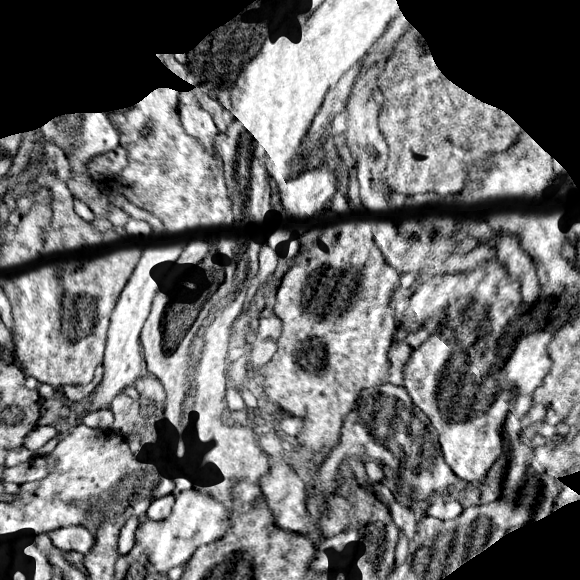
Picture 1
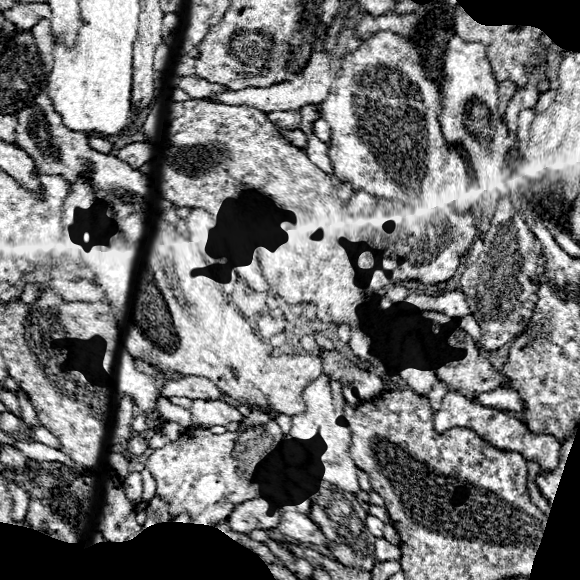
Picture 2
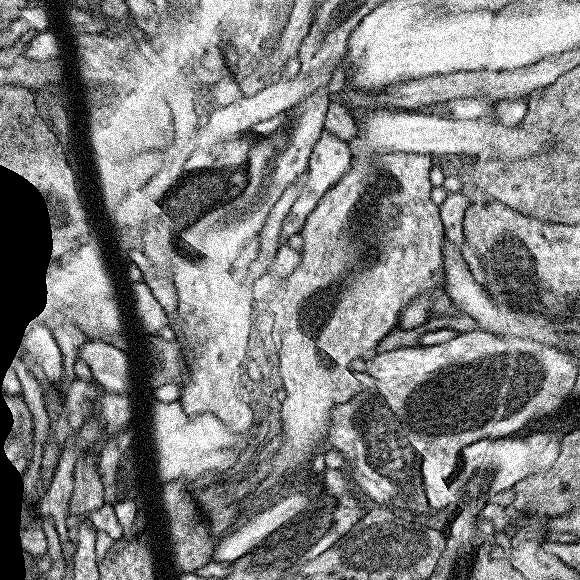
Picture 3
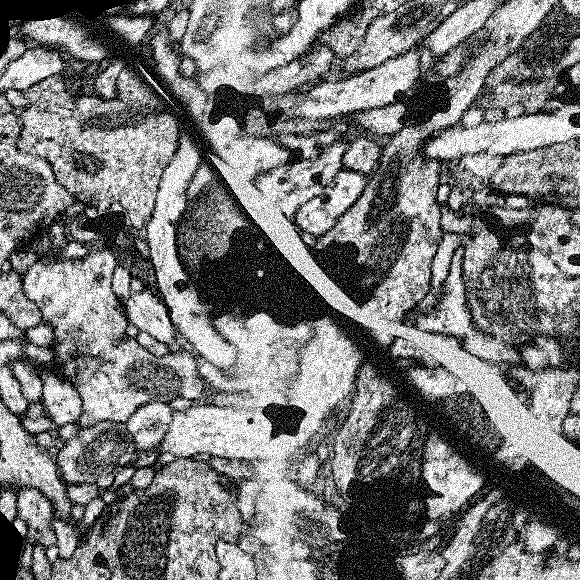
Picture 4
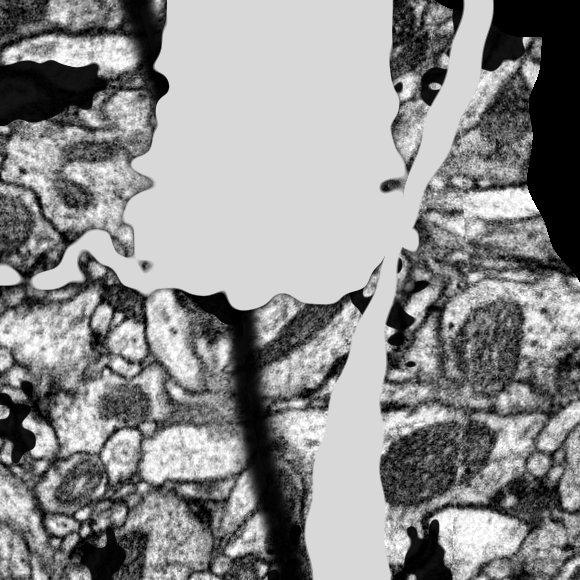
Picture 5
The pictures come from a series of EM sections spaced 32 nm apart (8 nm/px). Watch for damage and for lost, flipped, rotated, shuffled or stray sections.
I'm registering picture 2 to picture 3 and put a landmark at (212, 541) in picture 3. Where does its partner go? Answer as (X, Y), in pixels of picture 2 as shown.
(406, 391)

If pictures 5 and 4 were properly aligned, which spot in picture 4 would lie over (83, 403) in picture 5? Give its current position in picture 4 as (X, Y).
(111, 372)

